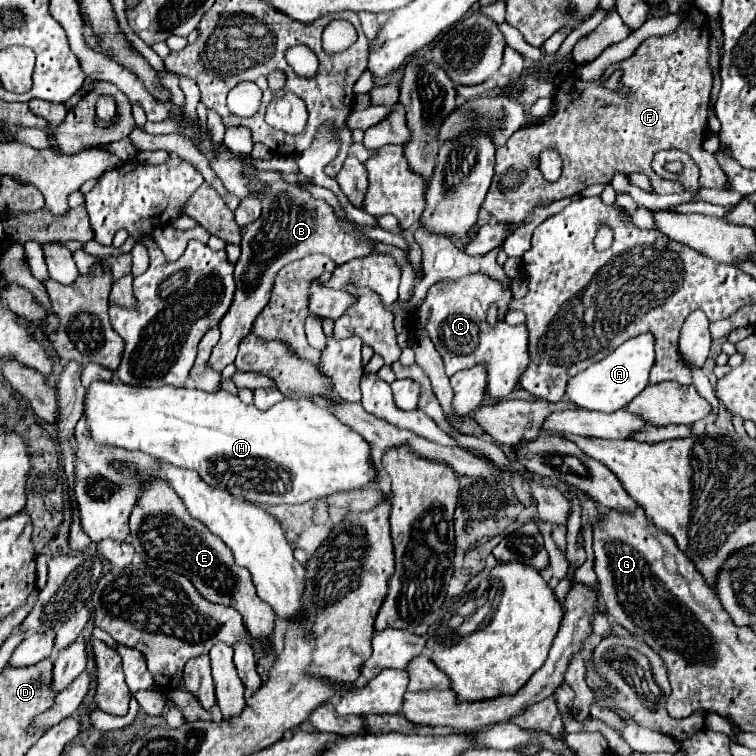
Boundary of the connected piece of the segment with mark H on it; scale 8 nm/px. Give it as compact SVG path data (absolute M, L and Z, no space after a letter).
M94 380L84 394L82 416L96 444L130 452L138 450L162 462L196 470L206 484L242 496L254 504L302 504L336 492L362 490L376 480L368 442L344 426L326 406L308 398L284 398L270 410L258 410L254 404L246 406L238 396L226 390L204 392L176 386L146 388L118 380Z

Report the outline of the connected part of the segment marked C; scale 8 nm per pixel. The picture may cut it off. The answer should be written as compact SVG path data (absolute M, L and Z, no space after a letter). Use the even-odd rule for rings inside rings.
M482 272L466 274L458 280L440 280L428 290L426 298L412 312L412 316L408 316L408 330L412 334L428 334L436 350L442 354L446 376L452 376L460 368L470 368L472 364L486 362L490 396L506 398L530 364L526 324L510 326L505 320L512 299L510 288ZM490 304L496 304L498 308L498 322L494 326L486 320Z

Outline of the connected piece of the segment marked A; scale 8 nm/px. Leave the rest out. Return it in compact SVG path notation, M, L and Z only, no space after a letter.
M652 332L638 334L624 344L620 344L612 354L604 360L592 364L588 370L578 372L566 388L566 396L584 410L598 410L598 412L616 412L624 408L632 398L636 398L648 386L648 372L654 362L654 336Z

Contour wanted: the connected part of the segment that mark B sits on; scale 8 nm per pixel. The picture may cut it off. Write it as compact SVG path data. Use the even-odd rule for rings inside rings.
M260 172L260 180L264 180L264 184L272 184L272 202L268 202L268 218L260 218L248 228L242 228L242 256L234 268L234 300L220 322L222 336L212 348L208 360L208 368L216 372L222 372L228 364L234 362L238 344L246 334L250 334L252 320L268 302L272 280L282 266L310 254L326 254L334 264L344 264L372 252L370 244L342 232L342 228L336 224L332 206L328 206L324 200L316 200L306 190L284 182L276 172Z

